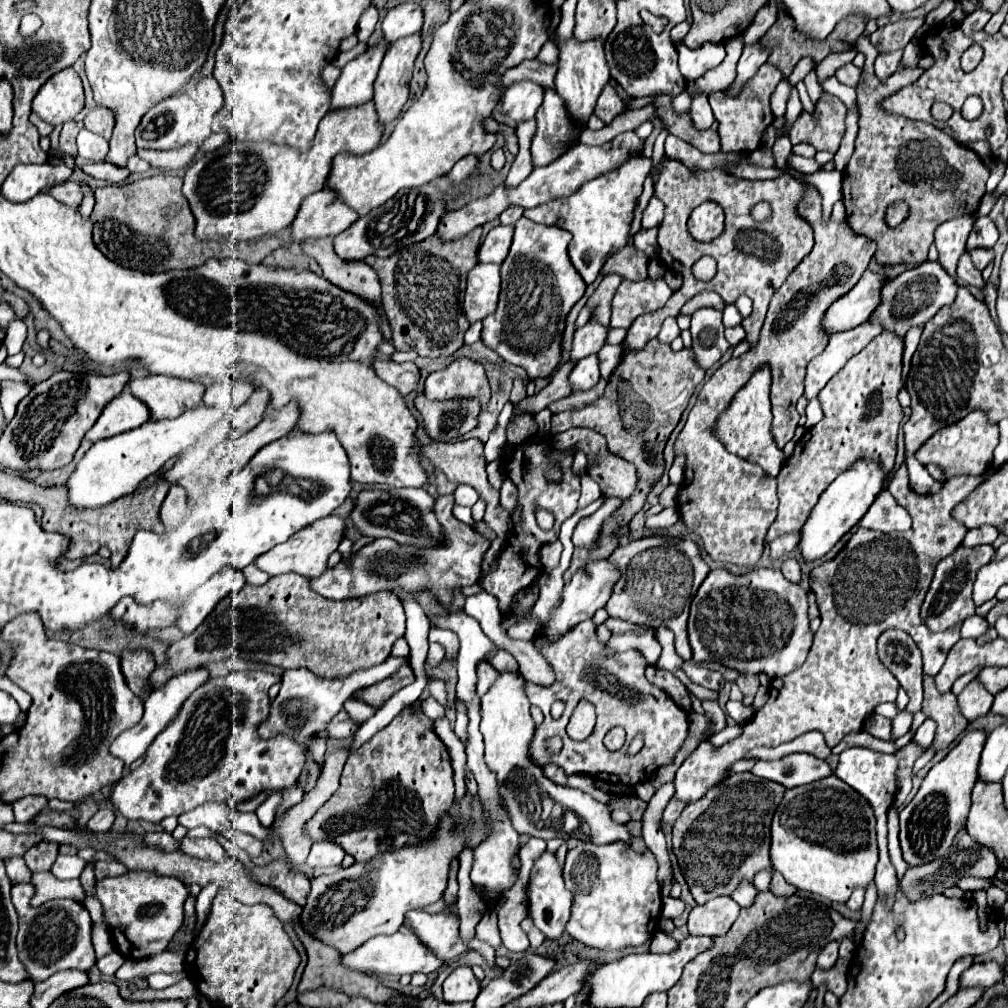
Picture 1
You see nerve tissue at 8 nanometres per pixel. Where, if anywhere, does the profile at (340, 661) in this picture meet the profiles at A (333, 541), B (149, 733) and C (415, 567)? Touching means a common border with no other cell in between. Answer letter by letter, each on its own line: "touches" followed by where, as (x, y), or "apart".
A: touches (291, 571)
B: touches (175, 674)
C: touches (343, 599)

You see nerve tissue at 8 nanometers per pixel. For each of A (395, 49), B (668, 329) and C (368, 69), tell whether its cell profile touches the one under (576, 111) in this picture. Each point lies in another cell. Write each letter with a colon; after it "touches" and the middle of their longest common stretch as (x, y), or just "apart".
A: apart
B: apart
C: apart

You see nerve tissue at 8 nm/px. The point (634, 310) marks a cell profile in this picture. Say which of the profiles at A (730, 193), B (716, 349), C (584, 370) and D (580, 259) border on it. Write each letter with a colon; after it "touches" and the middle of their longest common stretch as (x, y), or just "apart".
A: touches (650, 311)
B: apart
C: apart
D: apart

